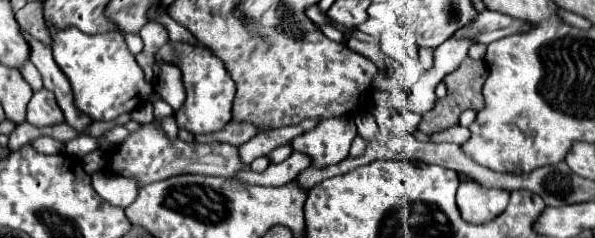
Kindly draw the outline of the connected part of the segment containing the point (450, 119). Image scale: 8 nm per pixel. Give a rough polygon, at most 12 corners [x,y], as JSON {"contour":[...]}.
{"contour":[[462,61],[444,77],[448,95],[420,123],[426,135],[458,125],[466,109],[482,109],[488,65]]}

